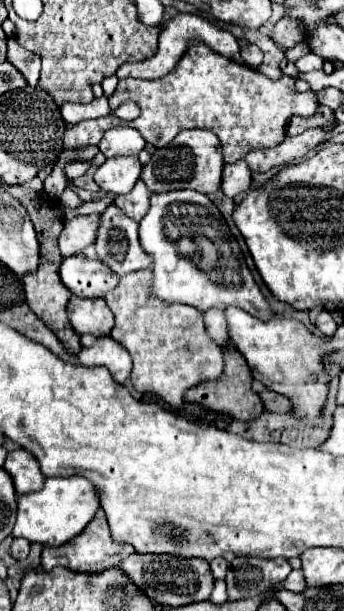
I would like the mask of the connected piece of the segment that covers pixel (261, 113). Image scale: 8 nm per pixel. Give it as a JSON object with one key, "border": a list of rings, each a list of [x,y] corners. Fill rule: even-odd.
{"border":[[[190,45],[182,61],[160,79],[120,79],[110,97],[110,109],[116,111],[126,101],[138,101],[138,119],[124,121],[110,113],[100,119],[80,121],[64,133],[64,147],[98,145],[102,135],[116,125],[138,129],[144,141],[154,147],[168,145],[184,129],[206,129],[218,135],[224,161],[234,163],[254,149],[276,147],[286,139],[286,127],[294,115],[310,117],[318,107],[314,91],[296,91],[290,75],[282,75],[278,81],[268,79],[260,71],[224,59],[206,45]]]}

